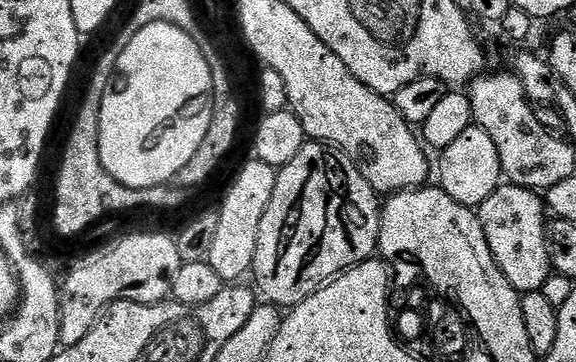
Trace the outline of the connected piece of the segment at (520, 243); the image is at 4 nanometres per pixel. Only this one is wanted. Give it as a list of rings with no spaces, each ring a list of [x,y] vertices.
[[[503,185],[484,201],[476,211],[482,223],[484,237],[494,254],[496,265],[508,277],[519,293],[540,291],[552,274],[550,240],[548,238],[548,208],[543,196],[528,187]]]

